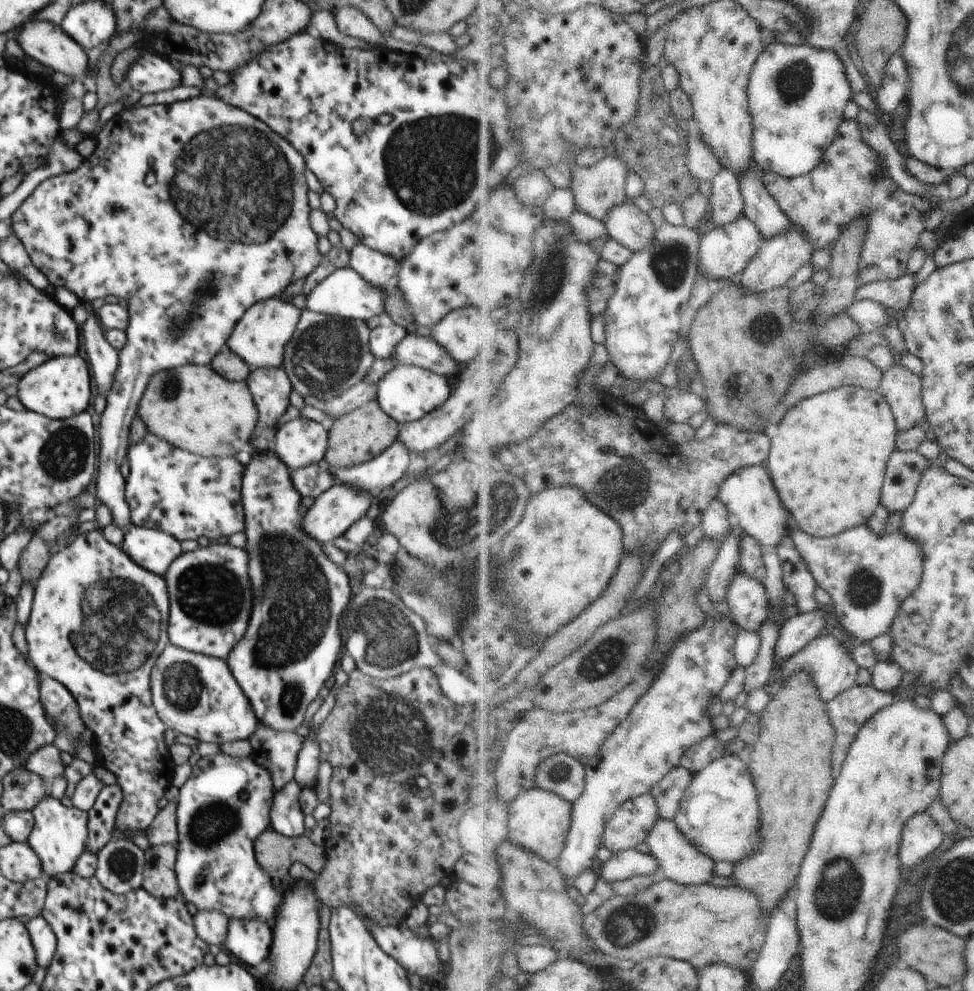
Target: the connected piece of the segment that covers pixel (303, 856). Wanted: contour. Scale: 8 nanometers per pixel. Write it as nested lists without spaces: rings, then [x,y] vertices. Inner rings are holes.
[[[268,828],[258,839],[254,840],[254,855],[258,865],[271,878],[289,880],[288,870],[294,862],[300,862],[312,872],[320,874],[327,862],[325,847],[316,846],[306,836],[289,838]]]

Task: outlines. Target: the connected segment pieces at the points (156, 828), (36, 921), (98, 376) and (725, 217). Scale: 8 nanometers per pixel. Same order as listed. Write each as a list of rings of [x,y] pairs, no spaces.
[[[169,802],[165,808],[159,810],[150,827],[144,830],[151,847],[167,843],[176,845],[178,841],[176,810],[177,803]]]
[[[41,915],[30,919],[25,926],[35,951],[38,966],[47,969],[57,948],[57,939],[52,928]]]
[[[86,303],[83,305],[90,313],[90,319],[84,324],[84,352],[98,393],[107,397],[117,372],[119,352],[106,341],[96,312]]]
[[[724,167],[713,183],[710,225],[720,227],[738,221],[745,214],[747,206],[740,176]]]

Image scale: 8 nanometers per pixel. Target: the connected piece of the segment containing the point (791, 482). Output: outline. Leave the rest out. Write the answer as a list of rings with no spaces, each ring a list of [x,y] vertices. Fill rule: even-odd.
[[[844,386],[800,402],[789,410],[778,426],[768,470],[783,504],[798,525],[814,537],[836,537],[866,525],[883,504],[889,465],[898,450],[897,417],[886,394],[880,389]]]

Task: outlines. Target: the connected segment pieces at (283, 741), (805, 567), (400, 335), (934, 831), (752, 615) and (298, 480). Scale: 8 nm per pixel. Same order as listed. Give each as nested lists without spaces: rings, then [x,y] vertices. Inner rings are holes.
[[[261,722],[248,739],[252,750],[250,758],[270,774],[274,792],[294,780],[297,757],[304,740],[305,737],[296,731],[274,731]]]
[[[786,540],[777,548],[783,563],[786,587],[796,596],[796,608],[800,614],[818,611],[822,608],[816,600],[819,583],[811,572],[809,561],[801,556],[800,550],[789,541]]]
[[[382,320],[379,326],[369,332],[368,345],[372,357],[375,360],[391,361],[396,366],[395,349],[406,336],[407,332],[402,326]]]
[[[926,813],[914,816],[905,829],[902,844],[902,864],[904,868],[914,868],[922,860],[935,852],[944,840],[940,826]]]
[[[740,572],[729,589],[726,605],[741,631],[761,633],[769,620],[771,603],[765,582]]]
[[[317,464],[292,471],[290,476],[295,490],[302,497],[316,499],[335,484],[331,473],[319,468]]]

